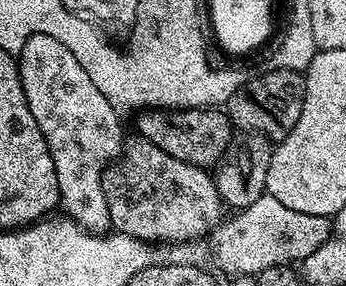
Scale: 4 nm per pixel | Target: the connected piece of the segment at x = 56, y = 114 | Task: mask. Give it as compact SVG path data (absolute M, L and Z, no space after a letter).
M32 34L28 42L24 42L21 52L16 56L20 82L24 86L24 98L28 98L28 110L32 110L32 118L36 118L36 126L40 126L40 134L44 134L44 142L48 142L48 150L52 154L52 162L56 166L56 182L60 182L60 208L69 219L77 222L88 232L105 233L111 227L108 202L104 198L102 173L116 159L122 150L124 135L118 109L96 90L92 78L84 71L84 66L76 62L72 50L68 46L56 42L56 38L48 38L48 34Z

